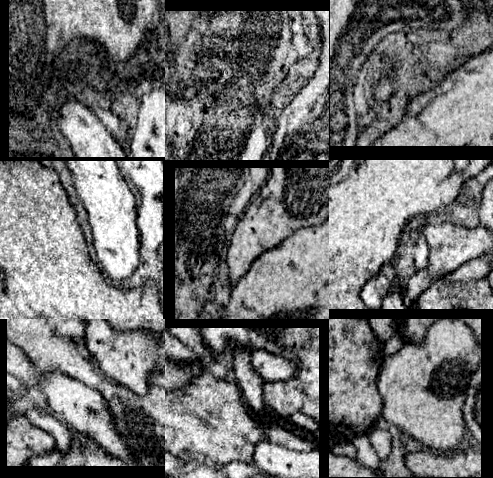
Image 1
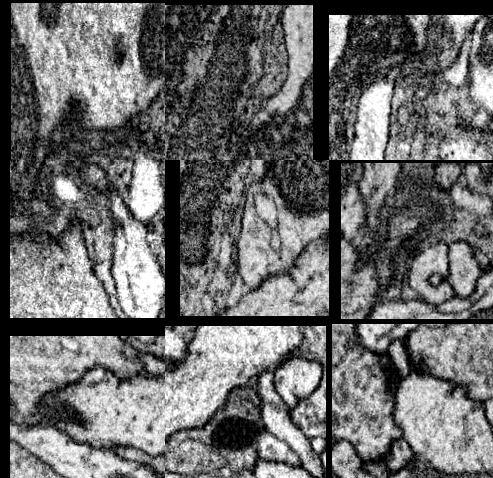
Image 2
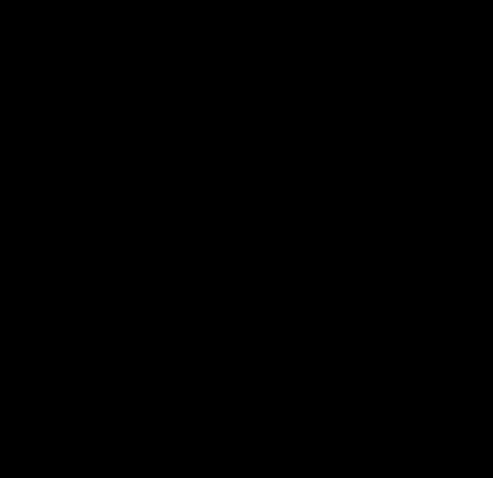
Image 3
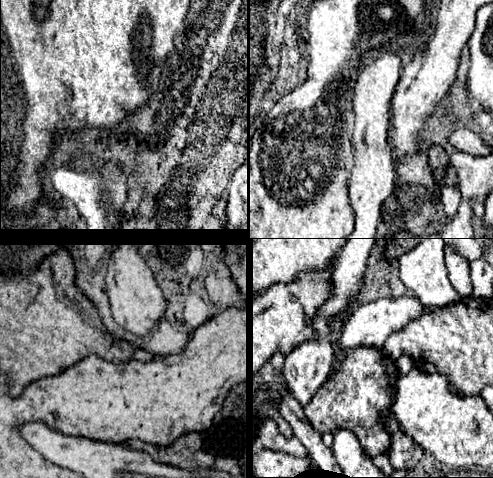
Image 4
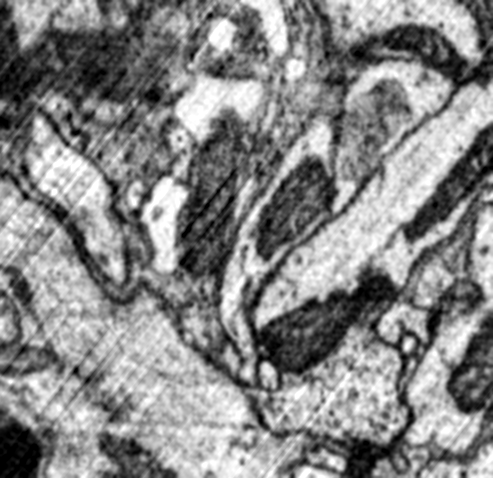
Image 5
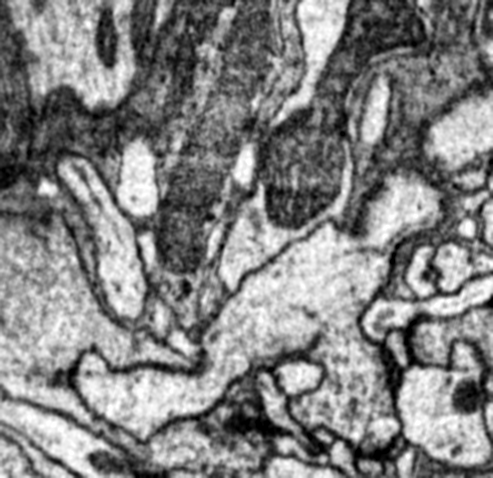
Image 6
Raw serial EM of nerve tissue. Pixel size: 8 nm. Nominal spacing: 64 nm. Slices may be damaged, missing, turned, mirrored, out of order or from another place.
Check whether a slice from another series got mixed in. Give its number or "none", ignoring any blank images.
none

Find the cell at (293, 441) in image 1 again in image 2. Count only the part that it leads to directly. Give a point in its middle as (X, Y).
(270, 449)

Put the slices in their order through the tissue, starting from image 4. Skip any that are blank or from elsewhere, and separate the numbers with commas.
4, 2, 6, 1, 5

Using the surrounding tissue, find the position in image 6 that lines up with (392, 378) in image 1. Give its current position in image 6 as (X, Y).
(411, 397)

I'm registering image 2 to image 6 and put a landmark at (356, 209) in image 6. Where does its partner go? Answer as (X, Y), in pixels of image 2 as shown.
(368, 213)

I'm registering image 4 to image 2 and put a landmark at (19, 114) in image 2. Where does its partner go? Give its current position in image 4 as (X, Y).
(10, 101)

